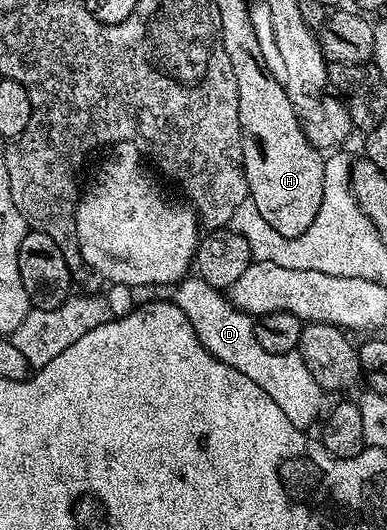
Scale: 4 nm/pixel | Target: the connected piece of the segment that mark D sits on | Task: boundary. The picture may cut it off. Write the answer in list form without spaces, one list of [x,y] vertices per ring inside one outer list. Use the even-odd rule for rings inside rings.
[[[187,275],[173,286],[172,300],[176,307],[180,307],[180,311],[184,311],[188,323],[192,323],[192,331],[196,331],[202,346],[216,360],[228,363],[228,367],[236,367],[240,375],[248,375],[248,379],[252,379],[256,387],[261,387],[280,406],[280,411],[288,415],[288,423],[292,423],[300,430],[309,430],[311,428],[309,425],[314,420],[317,422],[323,412],[324,390],[318,386],[316,379],[312,379],[312,371],[308,371],[302,356],[296,351],[292,353],[264,351],[264,347],[260,347],[254,334],[255,318],[237,309],[223,290],[221,293],[204,278],[194,276]]]

